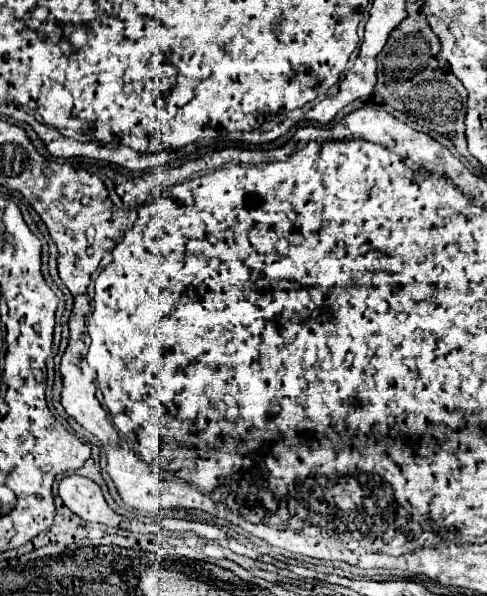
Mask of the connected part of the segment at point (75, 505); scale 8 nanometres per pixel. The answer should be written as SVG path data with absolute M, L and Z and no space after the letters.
M67 476L59 484L59 496L63 498L65 506L73 510L77 516L89 522L99 522L115 528L123 528L125 520L123 516L115 514L109 504L103 498L101 488L85 478L85 476Z

